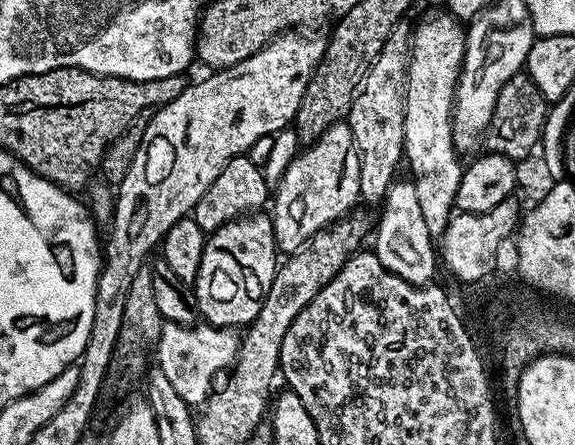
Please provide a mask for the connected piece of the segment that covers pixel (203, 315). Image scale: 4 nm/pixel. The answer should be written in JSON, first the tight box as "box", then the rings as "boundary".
{"box":[194,213,278,328],"boundary":[[[245,213],[205,238],[194,284],[199,318],[212,327],[247,328],[258,317],[276,276],[278,248],[272,220],[264,213]]]}

